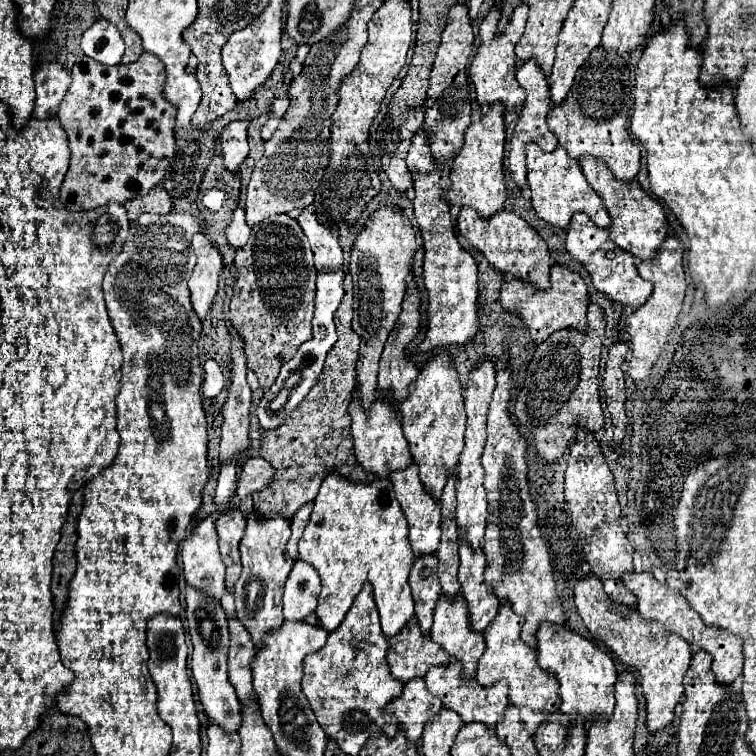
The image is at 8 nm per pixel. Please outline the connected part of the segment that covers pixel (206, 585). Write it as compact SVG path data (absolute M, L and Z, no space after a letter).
M214 516L204 518L182 542L182 572L184 578L190 586L206 590L210 596L216 596L216 600L220 600L222 592L224 592L224 562L220 558L220 550L218 550L218 532L214 526Z

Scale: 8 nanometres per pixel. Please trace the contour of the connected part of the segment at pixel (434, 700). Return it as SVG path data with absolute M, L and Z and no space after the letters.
M412 678L404 684L400 696L388 704L388 712L400 720L400 728L406 732L410 742L418 742L424 724L442 710L438 696L430 694L424 678Z

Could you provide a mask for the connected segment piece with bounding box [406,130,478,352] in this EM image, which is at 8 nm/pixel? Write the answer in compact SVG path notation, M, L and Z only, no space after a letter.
M424 130L416 132L416 136L412 136L412 146L406 158L408 170L412 172L414 178L414 212L416 212L416 220L420 226L420 234L424 240L424 284L426 284L426 292L428 292L428 332L424 342L418 346L418 352L426 352L432 348L446 348L452 344L464 344L468 338L472 338L478 330L478 316L476 316L476 298L478 298L478 270L476 270L476 262L474 258L460 246L456 232L454 232L454 224L450 220L450 212L448 212L448 204L444 200L444 192L448 192L450 188L450 178L448 178L448 170L452 164L452 158L446 162L436 162L432 152L430 152L430 144L428 144L428 134Z

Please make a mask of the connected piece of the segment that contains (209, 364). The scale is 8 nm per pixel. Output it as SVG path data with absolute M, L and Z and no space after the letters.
M206 360L202 384L203 395L206 398L214 398L222 392L222 388L224 388L224 374L222 374L218 362L216 360Z

